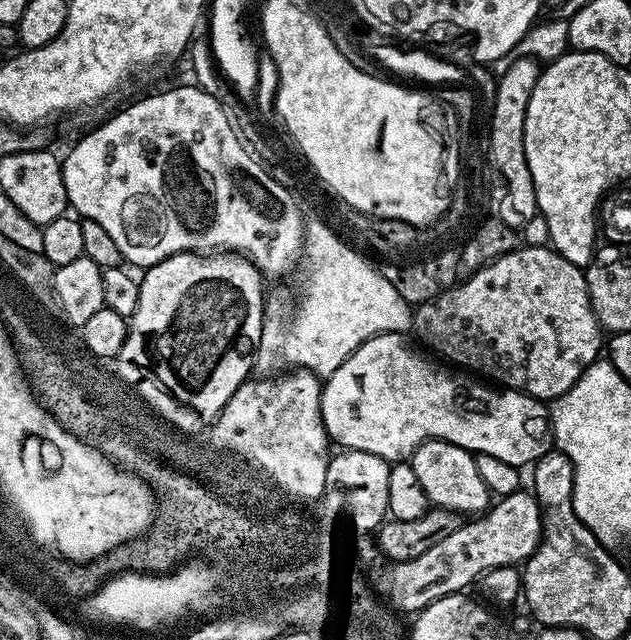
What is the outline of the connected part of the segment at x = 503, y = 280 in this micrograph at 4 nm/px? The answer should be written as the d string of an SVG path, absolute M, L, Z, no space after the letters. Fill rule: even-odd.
M519 245L506 255L501 255L499 259L492 260L487 267L481 267L475 275L470 275L466 279L455 283L454 286L447 288L446 291L441 291L431 299L417 304L412 311L412 331L418 334L419 340L417 339L417 342L423 348L433 352L435 356L441 357L443 360L451 359L451 361L446 361L449 361L451 364L459 363L459 365L454 364L459 368L467 367L467 369L462 368L467 372L477 373L479 376L487 375L487 377L482 377L501 385L503 388L523 391L525 395L531 395L533 399L543 401L556 400L565 391L572 389L572 385L581 377L582 372L598 362L600 358L600 352L598 350L601 347L603 350L604 347L604 331L590 304L585 270L576 265L572 265L572 261L565 259L559 251L554 250L549 245L543 245L543 247L525 247L525 245Z

